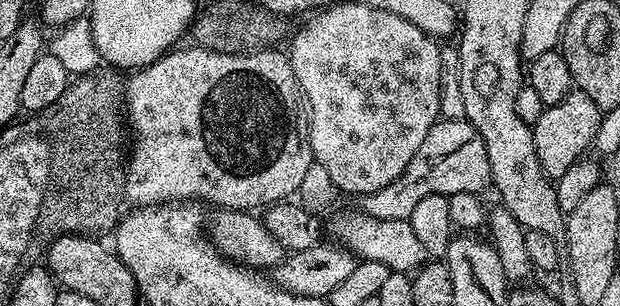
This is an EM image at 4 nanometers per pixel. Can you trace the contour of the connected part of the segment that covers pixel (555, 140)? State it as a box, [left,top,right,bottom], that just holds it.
[531,89,602,180]

